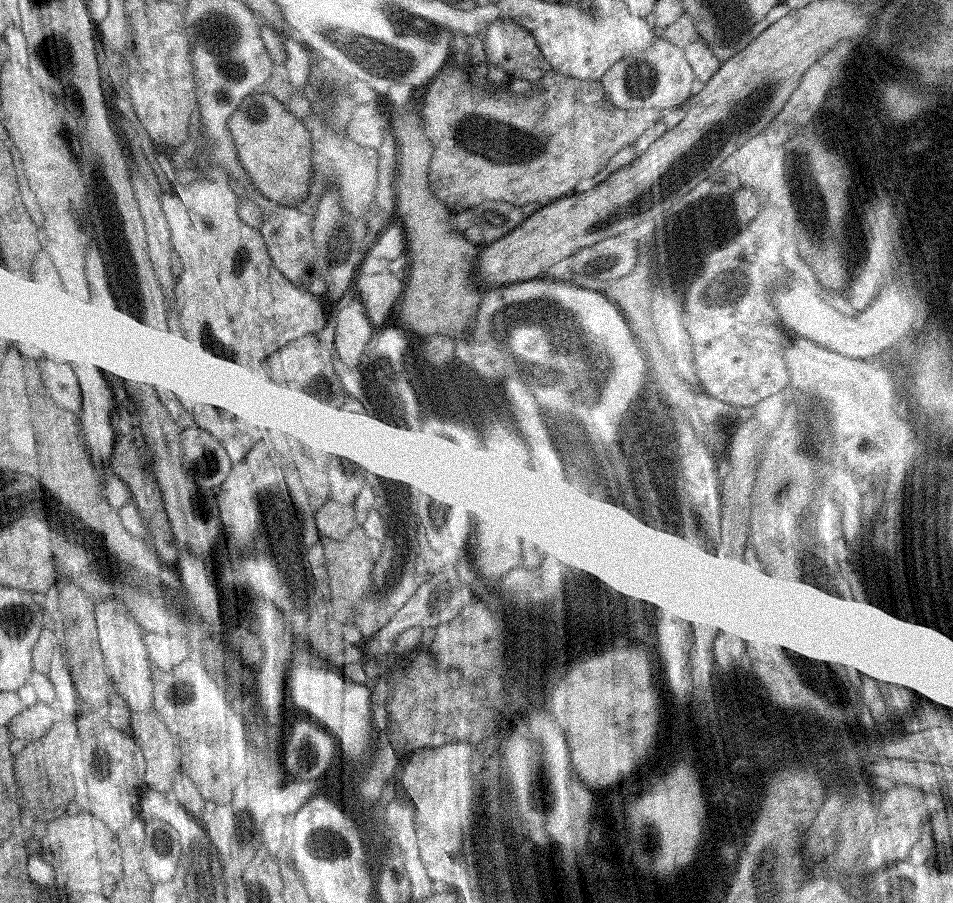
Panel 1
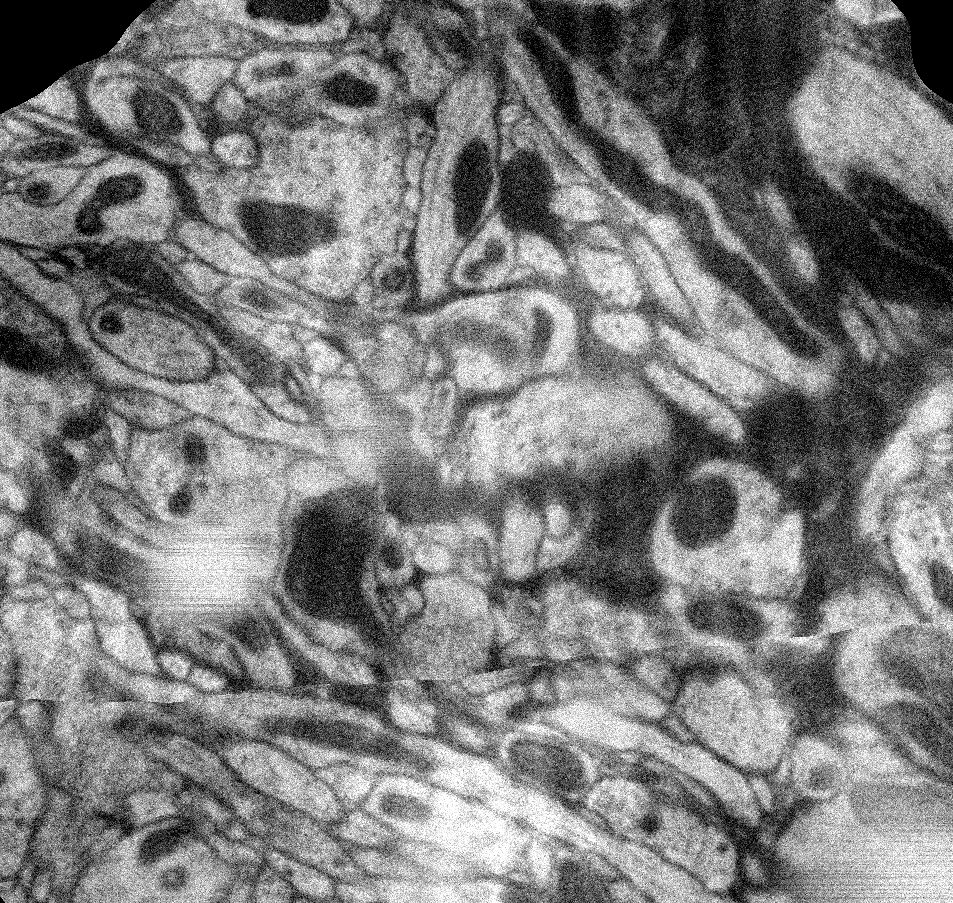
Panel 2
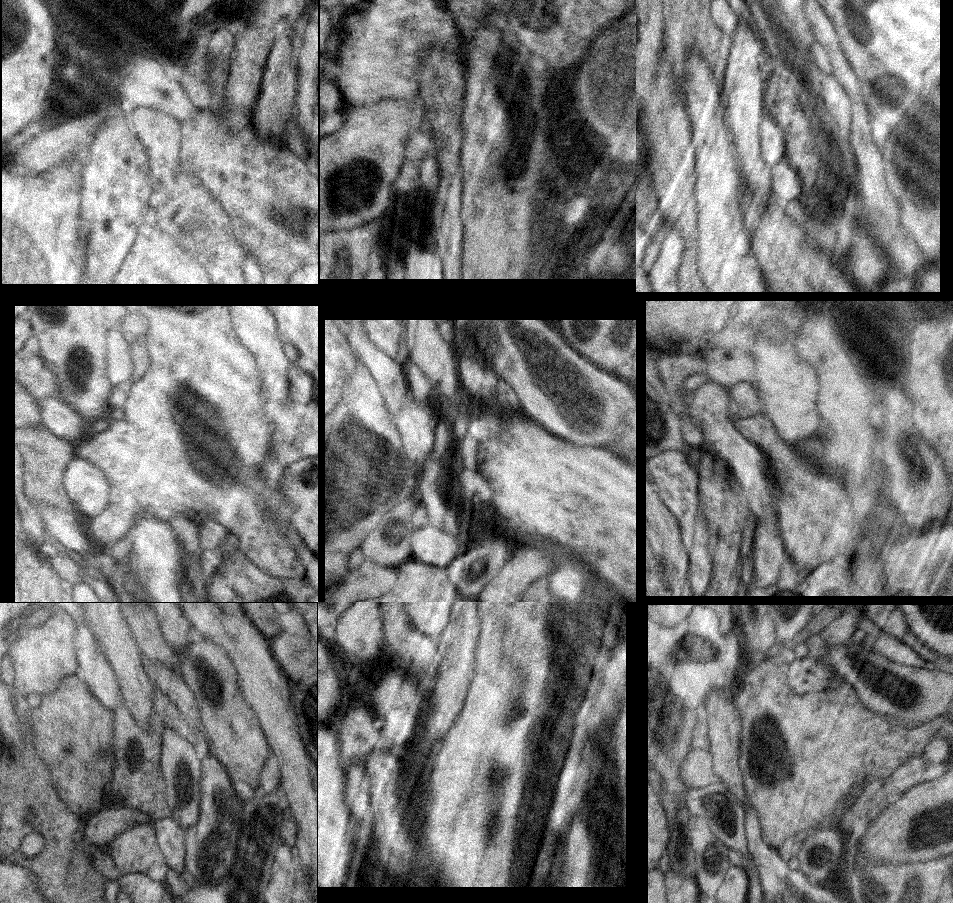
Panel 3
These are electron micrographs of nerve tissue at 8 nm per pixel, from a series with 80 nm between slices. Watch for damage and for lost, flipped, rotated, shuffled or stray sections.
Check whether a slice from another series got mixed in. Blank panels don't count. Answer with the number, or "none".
none

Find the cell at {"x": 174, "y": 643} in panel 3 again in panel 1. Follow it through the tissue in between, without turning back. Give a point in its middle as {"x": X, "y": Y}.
{"x": 167, "y": 651}

